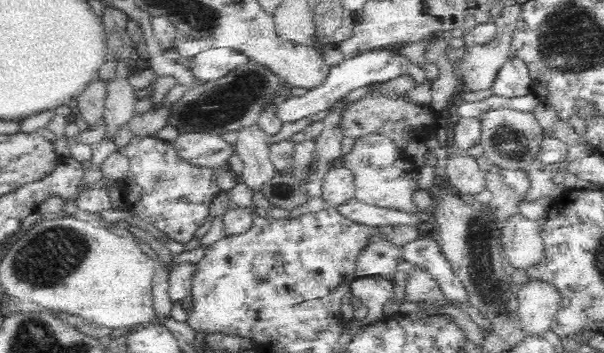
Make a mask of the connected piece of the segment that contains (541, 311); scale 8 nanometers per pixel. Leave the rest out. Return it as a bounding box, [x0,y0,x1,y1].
[517,281,559,337]

